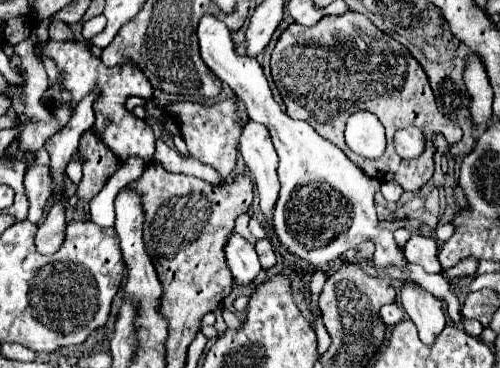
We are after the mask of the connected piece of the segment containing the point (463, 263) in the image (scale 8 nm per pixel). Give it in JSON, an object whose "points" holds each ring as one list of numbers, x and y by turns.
{"points":[[466,258,466,260,460,260,456,266,452,266,452,268,444,270,444,272,442,272,442,276,444,276,446,280,452,280,452,278,456,278,456,276,474,274,474,272,476,272,476,268,478,268,478,260,474,260,474,258]]}

